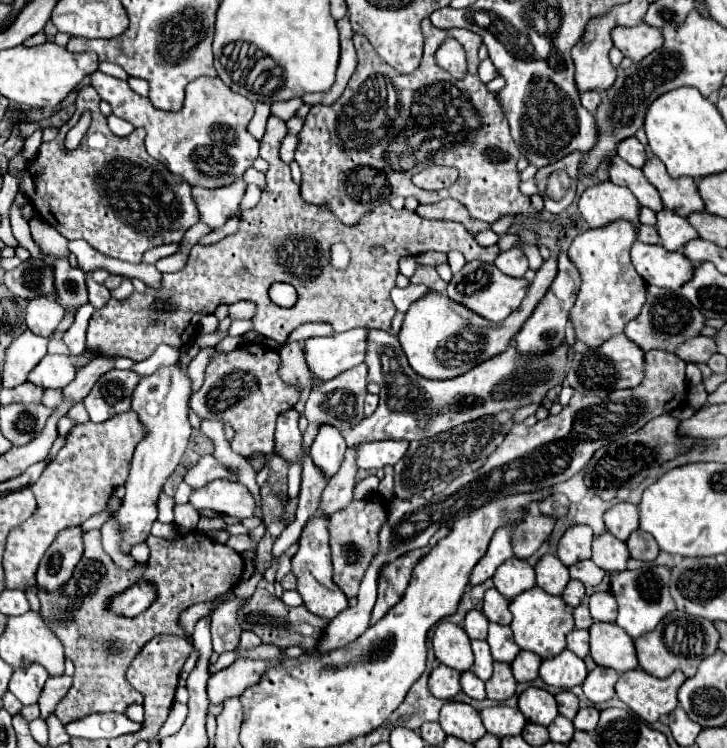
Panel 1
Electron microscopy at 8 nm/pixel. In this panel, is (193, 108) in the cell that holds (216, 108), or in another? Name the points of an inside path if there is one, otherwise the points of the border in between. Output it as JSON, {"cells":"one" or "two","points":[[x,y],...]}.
{"cells":"one","points":[[204,108]]}

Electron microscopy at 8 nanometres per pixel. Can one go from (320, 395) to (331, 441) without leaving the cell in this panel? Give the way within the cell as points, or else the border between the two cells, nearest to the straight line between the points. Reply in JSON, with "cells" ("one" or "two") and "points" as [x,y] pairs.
{"cells":"two","points":[[311,446],[311,444],[315,441],[317,434],[319,433],[319,428],[322,428],[324,425],[331,425],[335,426],[335,428],[340,429]]}

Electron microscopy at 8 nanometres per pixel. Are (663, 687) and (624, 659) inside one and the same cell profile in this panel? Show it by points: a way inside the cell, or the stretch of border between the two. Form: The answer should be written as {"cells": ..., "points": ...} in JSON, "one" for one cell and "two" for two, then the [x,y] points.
{"cells":"two","points":[[618,673],[628,672],[629,670],[635,670],[635,668],[639,667]]}

